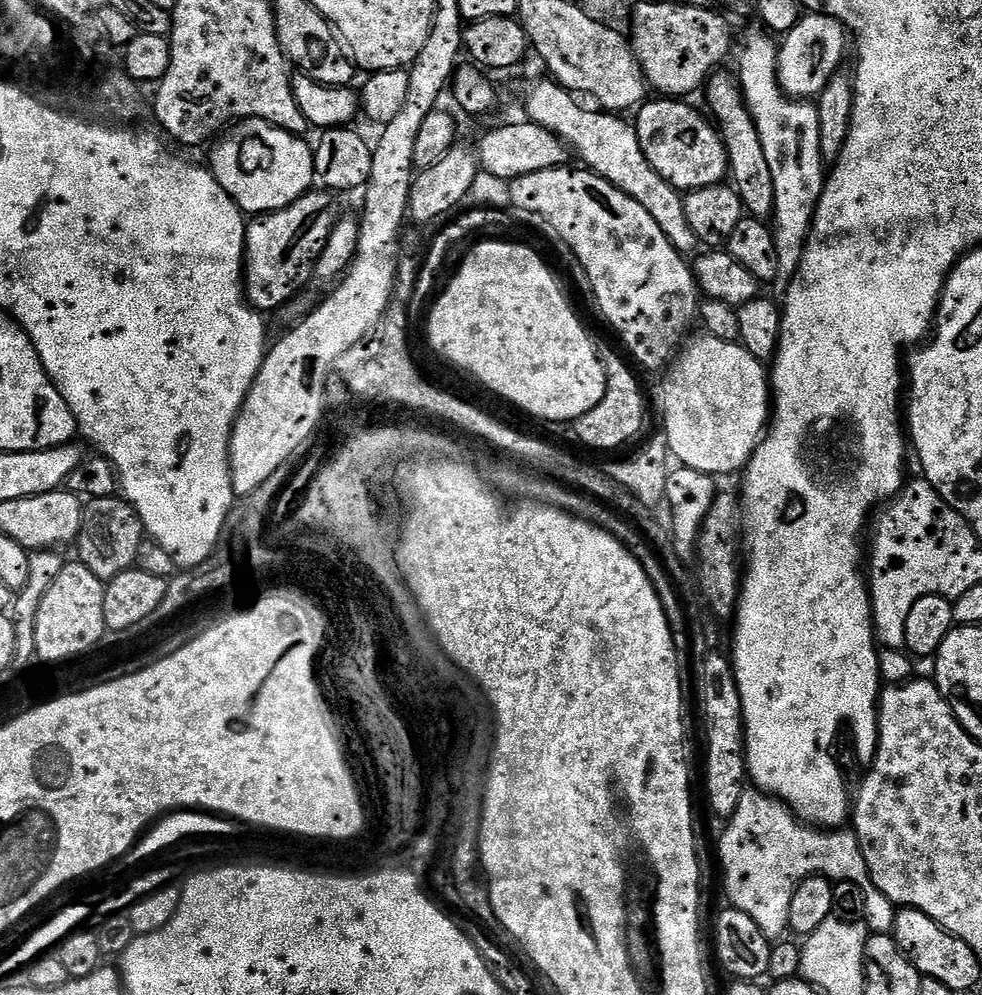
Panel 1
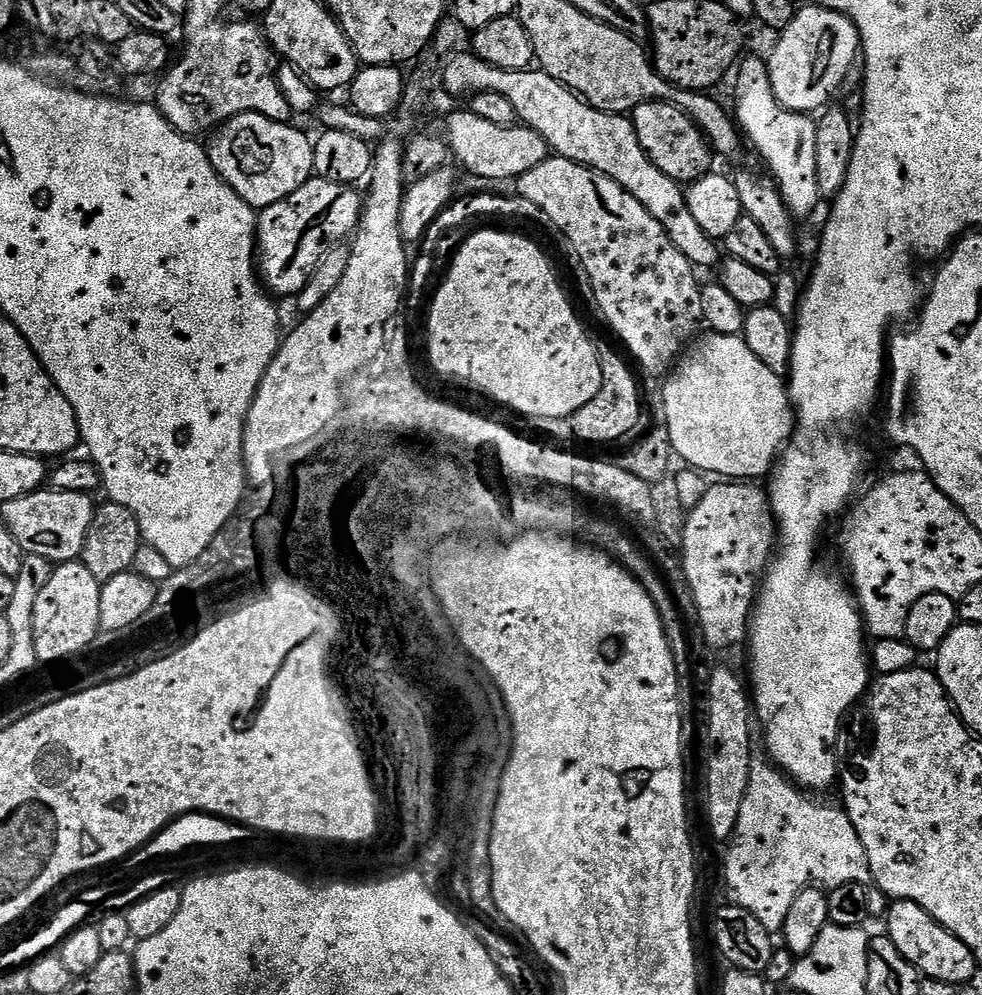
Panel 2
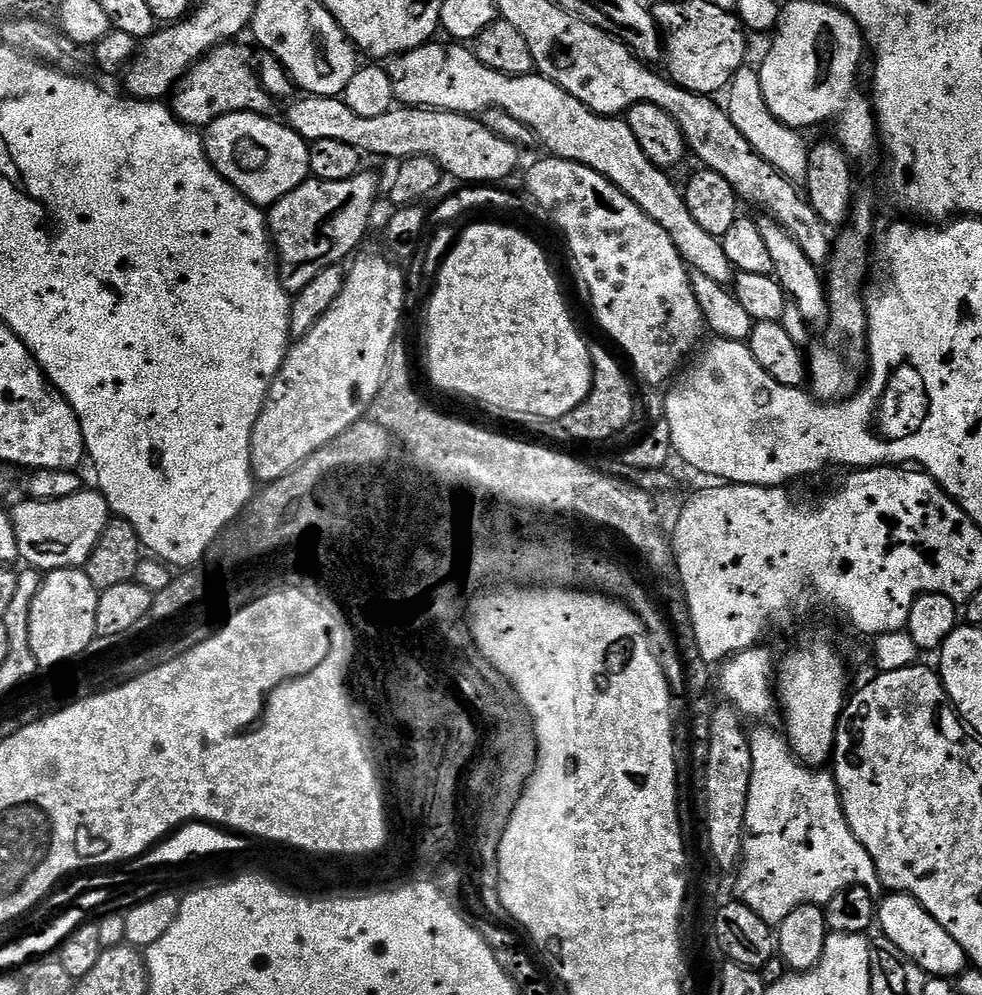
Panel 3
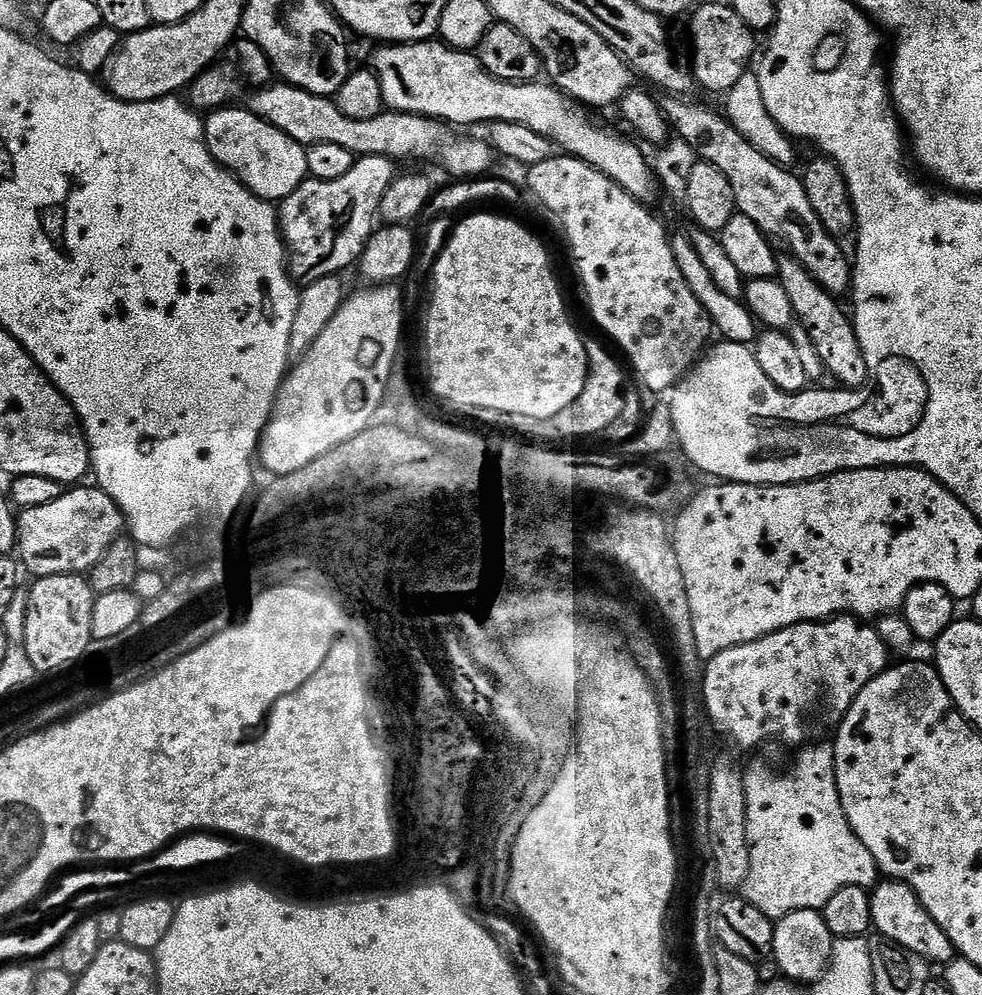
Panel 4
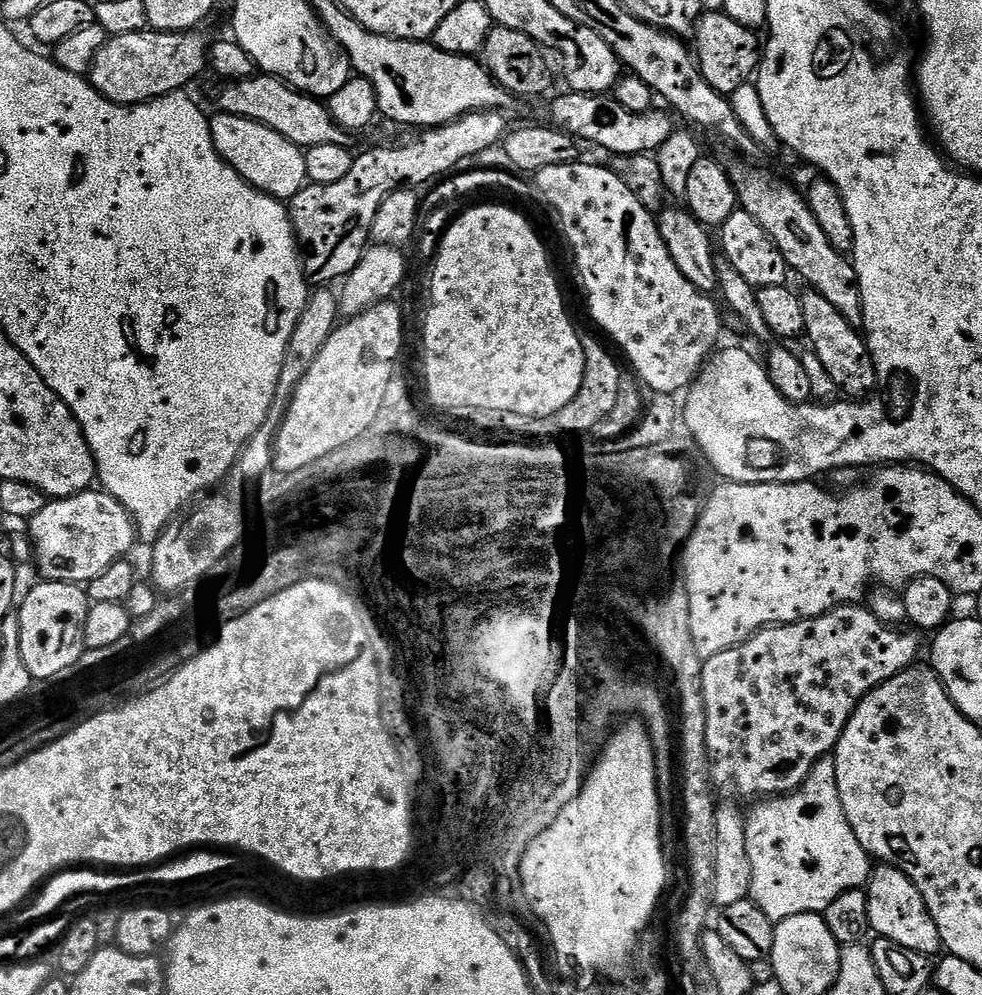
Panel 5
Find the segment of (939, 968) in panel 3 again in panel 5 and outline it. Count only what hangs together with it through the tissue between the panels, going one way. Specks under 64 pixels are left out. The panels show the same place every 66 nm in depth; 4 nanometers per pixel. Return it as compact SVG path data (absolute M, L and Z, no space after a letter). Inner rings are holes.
M883 862L873 867L866 885L868 894L868 927L877 937L898 942L898 946L906 946L906 950L914 950L929 958L941 955L942 945L938 926L934 926L934 918L930 918L930 910L914 882L902 874L892 864Z

